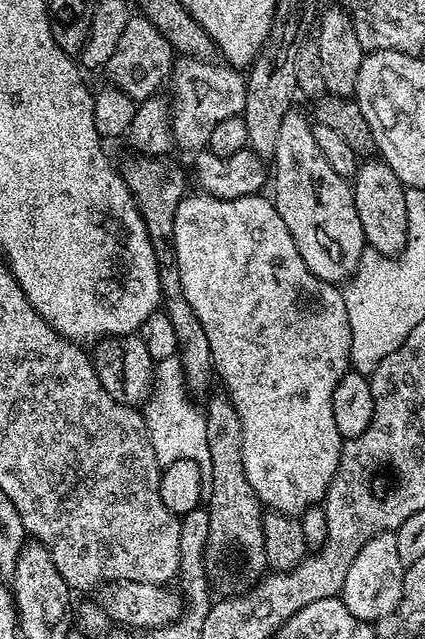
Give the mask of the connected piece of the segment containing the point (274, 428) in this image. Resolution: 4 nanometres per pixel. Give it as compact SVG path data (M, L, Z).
M199 191L185 195L178 203L178 211L174 211L174 251L178 263L178 275L182 279L182 295L186 295L186 303L194 311L198 323L202 323L202 331L206 331L206 340L210 343L212 368L217 378L224 380L223 392L234 403L234 411L242 421L242 467L246 471L246 479L250 479L250 487L254 487L254 495L261 506L274 513L291 513L299 515L323 502L324 493L334 479L334 471L338 467L342 438L338 426L334 424L334 387L344 378L350 369L350 315L346 315L346 303L343 292L333 282L318 279L306 267L302 255L298 255L298 247L286 231L286 223L282 223L282 215L278 215L275 204L264 195L243 197L242 199L218 199L208 193Z

